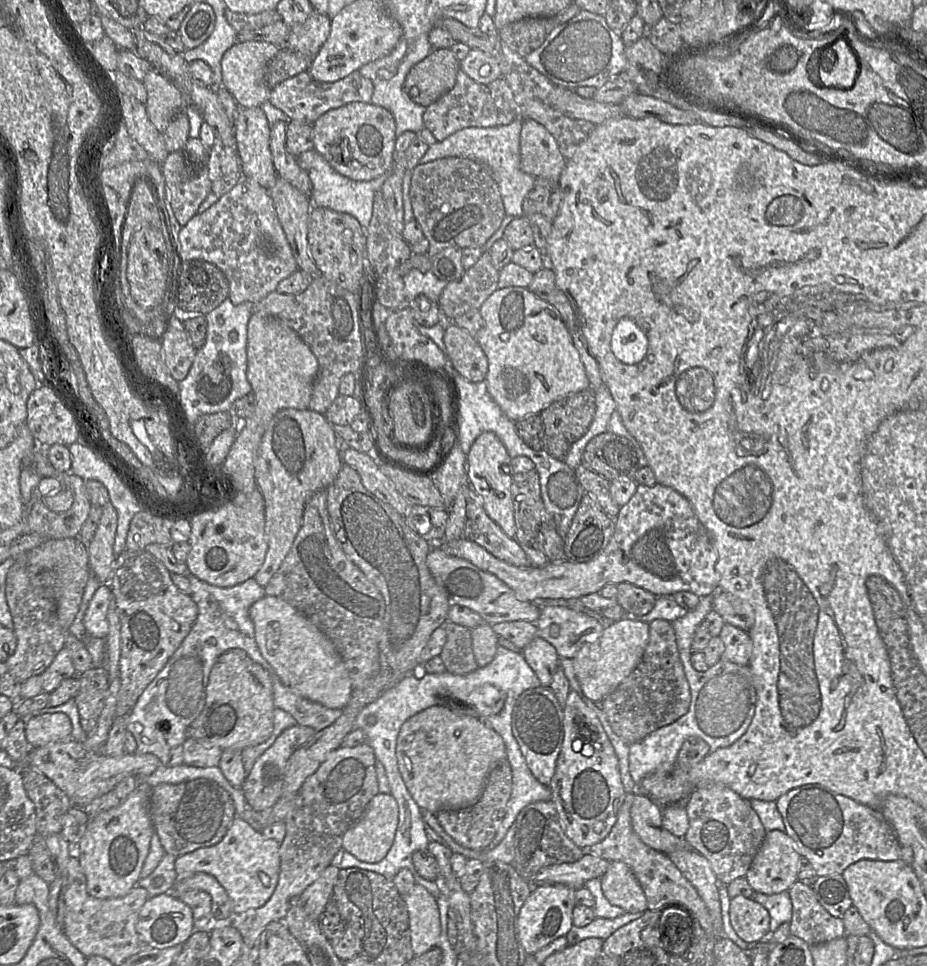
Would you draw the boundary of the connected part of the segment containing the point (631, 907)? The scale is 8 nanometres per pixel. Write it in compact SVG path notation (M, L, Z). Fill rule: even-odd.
M611 861L600 878L602 891L608 901L626 913L647 910L647 898L631 868L621 861Z

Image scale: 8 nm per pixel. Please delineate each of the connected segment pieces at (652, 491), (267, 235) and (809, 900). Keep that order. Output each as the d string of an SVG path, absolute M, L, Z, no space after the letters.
M659 483L654 486L638 484L629 502L620 507L614 524L614 533L608 545L596 559L589 562L564 559L548 562L544 566L517 567L496 558L479 544L465 538L437 542L433 547L439 547L448 555L468 560L481 570L495 575L511 588L521 601L580 599L588 594L599 593L605 585L618 585L623 582L641 587L657 597L672 596L679 591L688 591L698 597L704 597L720 591L719 574L715 568L718 555L710 535L700 523L690 502L674 489Z
M243 178L203 213L194 215L179 232L181 261L201 259L216 265L229 284L228 298L234 305L249 301L253 304L276 291L279 282L298 270L290 245L278 220L269 190L256 181Z
M797 879L788 892L792 902L790 935L803 939L809 946L846 935L842 917L832 916L819 903L810 885Z

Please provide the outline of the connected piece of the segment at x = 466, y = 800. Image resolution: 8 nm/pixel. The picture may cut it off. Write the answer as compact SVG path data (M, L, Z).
M454 705L429 707L406 720L400 728L396 757L402 779L422 810L436 814L475 804L489 772L506 760L502 737L477 716Z

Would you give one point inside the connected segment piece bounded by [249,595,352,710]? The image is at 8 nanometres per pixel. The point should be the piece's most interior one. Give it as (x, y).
(306, 661)

